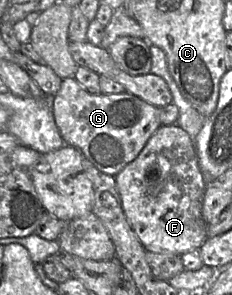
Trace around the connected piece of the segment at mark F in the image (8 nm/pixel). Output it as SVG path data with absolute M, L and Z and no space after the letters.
M176 124L161 125L137 158L114 178L124 214L146 251L181 256L199 250L207 238L207 223L202 216L207 180L186 131Z

